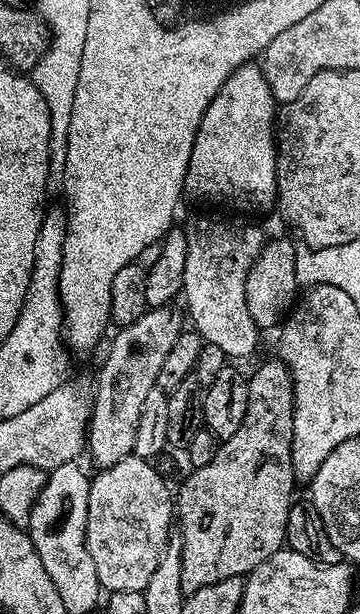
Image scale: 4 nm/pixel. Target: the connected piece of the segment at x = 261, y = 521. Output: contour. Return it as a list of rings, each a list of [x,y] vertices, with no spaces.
[[[272,359],[263,361],[255,369],[255,374],[247,377],[247,390],[249,399],[247,400],[247,410],[245,419],[233,435],[229,435],[227,441],[222,442],[218,451],[213,455],[209,463],[200,469],[191,469],[188,477],[184,479],[183,486],[177,489],[177,535],[182,538],[181,543],[181,587],[184,594],[196,593],[201,587],[221,583],[221,579],[230,577],[243,577],[253,571],[259,563],[264,563],[278,549],[284,548],[287,539],[287,524],[289,523],[289,511],[293,504],[291,492],[297,488],[295,472],[291,466],[291,436],[293,435],[293,391],[291,390],[291,373],[287,369],[285,362]]]

